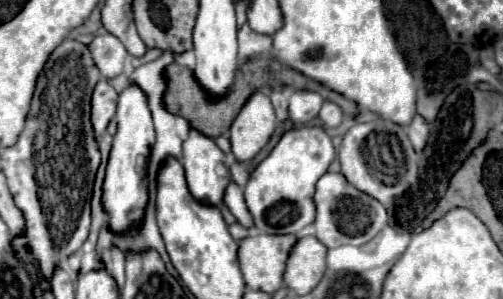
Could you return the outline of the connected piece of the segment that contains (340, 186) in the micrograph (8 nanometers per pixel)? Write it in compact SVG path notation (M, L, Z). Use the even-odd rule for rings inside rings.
M324 173L316 183L316 221L314 221L314 235L326 247L340 247L340 245L364 245L372 237L376 237L388 221L386 209L374 197L362 193L354 185L350 185L342 173Z

